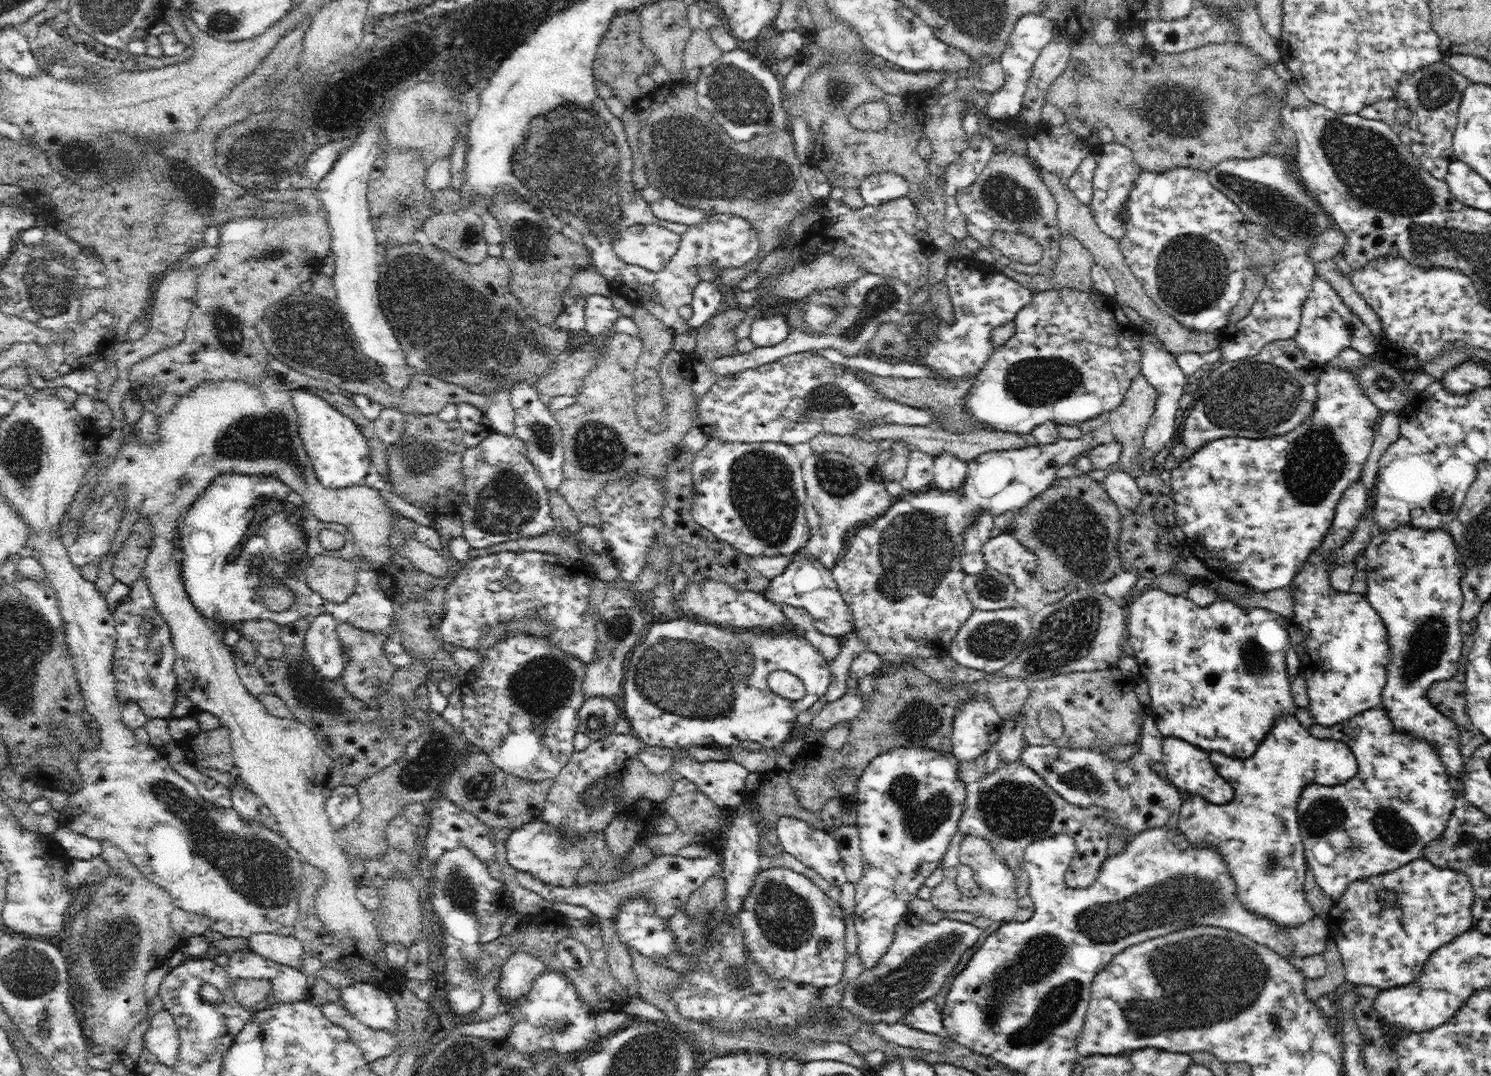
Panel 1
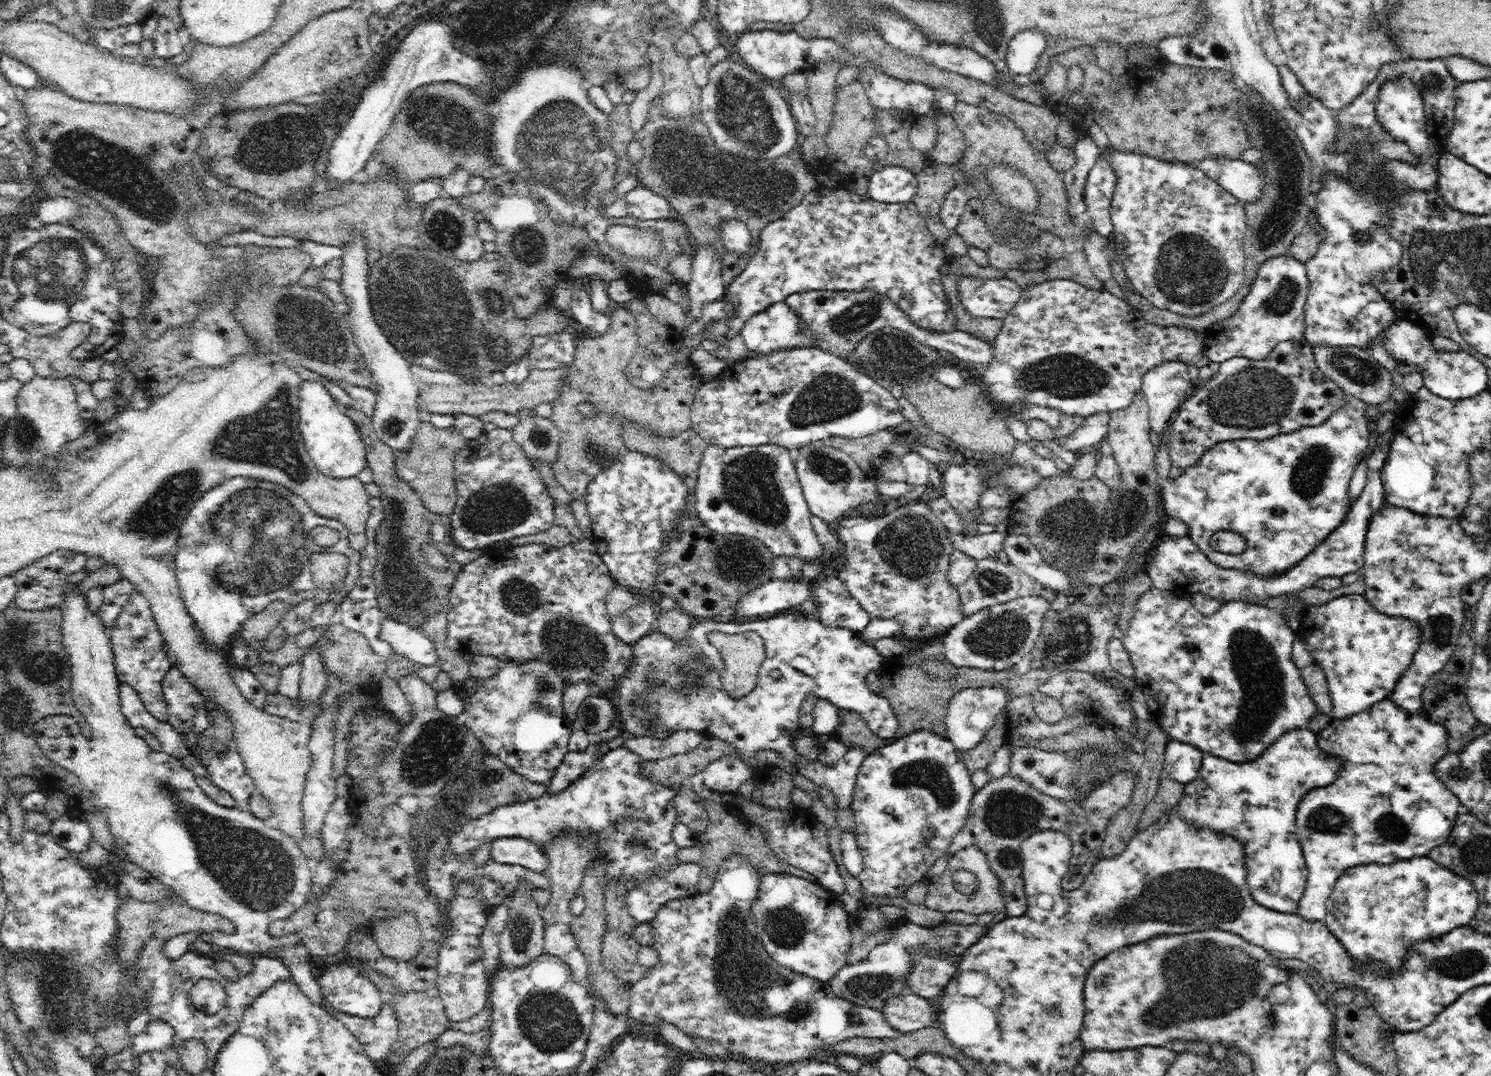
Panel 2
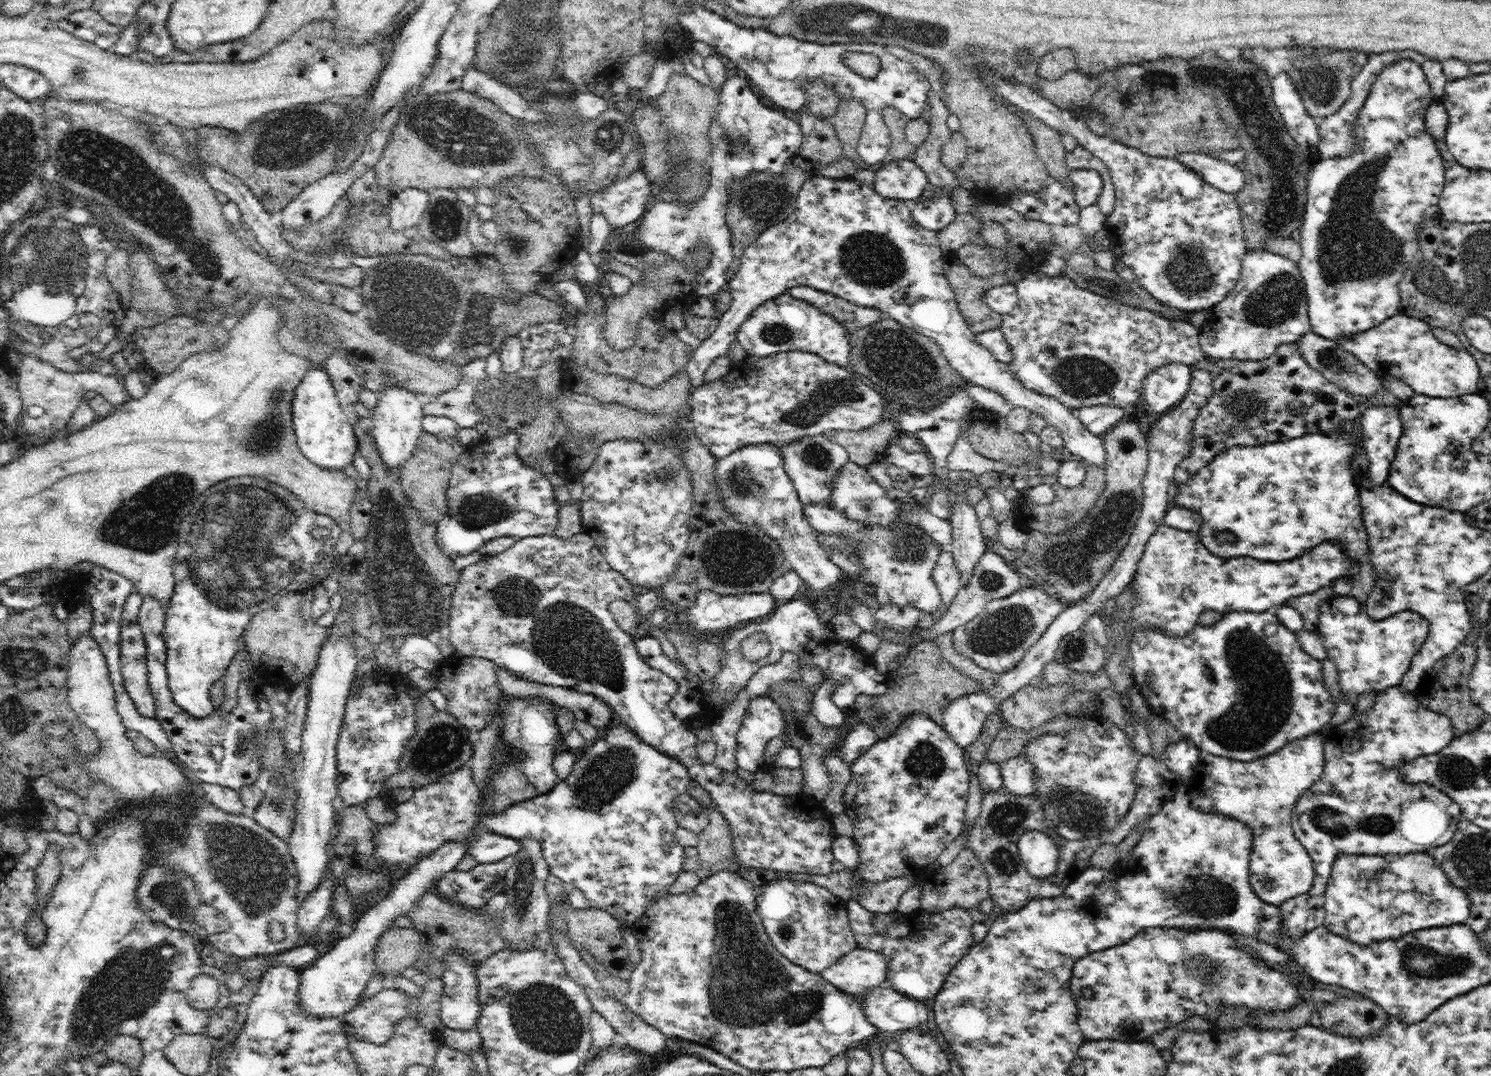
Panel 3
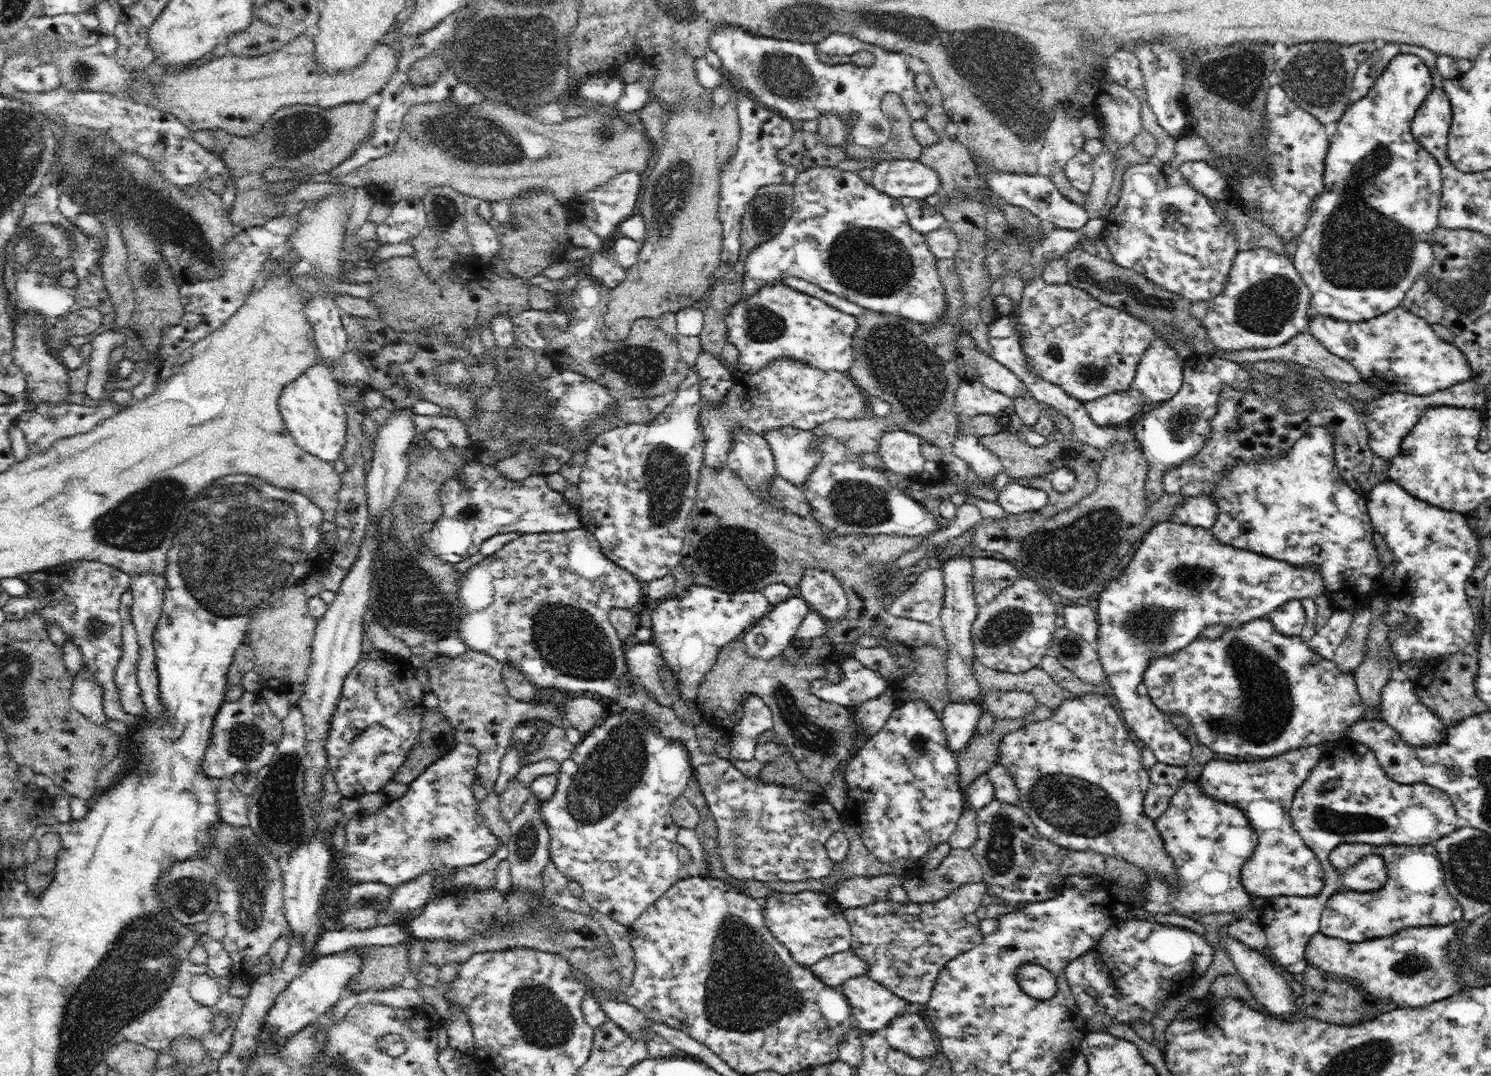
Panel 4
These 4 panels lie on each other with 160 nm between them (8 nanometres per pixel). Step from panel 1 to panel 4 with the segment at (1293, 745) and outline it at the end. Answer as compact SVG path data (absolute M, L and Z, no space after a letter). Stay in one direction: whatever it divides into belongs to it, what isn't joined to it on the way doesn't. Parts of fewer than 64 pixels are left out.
M1320 743L1297 748L1261 761L1232 762L1224 757L1210 760L1196 779L1201 791L1210 798L1233 804L1248 817L1257 834L1257 846L1240 870L1240 881L1254 896L1314 896L1325 883L1323 864L1307 847L1292 824L1290 808L1299 786L1316 767L1329 745Z

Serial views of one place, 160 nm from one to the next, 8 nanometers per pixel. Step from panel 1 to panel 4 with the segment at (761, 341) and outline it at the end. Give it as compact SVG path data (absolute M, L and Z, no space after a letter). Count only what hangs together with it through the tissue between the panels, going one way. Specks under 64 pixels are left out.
M784 282L764 286L752 296L743 296L734 306L728 308L724 322L728 342L735 344L739 350L736 366L739 372L757 373L772 360L782 357L790 357L790 359L802 361L824 371L844 372L849 370L854 360L851 344L858 328L857 317L842 312L819 298L798 292Z

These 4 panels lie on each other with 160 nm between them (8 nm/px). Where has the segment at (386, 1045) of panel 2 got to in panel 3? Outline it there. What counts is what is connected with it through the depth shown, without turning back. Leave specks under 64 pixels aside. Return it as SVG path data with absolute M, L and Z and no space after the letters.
M396 986L367 996L356 1004L351 1015L345 1018L345 1031L360 1041L376 1045L389 1043L398 1020L409 1016L409 1002L407 993Z

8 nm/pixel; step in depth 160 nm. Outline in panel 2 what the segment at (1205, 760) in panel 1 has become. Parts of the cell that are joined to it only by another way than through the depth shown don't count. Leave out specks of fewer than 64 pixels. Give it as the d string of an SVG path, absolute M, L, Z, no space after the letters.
M1170 739L1165 750L1164 774L1187 784L1200 776L1203 752L1188 743Z

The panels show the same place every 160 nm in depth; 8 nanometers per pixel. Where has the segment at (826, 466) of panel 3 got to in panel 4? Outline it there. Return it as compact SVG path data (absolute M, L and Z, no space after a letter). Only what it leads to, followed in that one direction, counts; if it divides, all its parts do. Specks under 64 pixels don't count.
M783 427L764 438L772 450L777 476L801 489L812 470L821 464L819 437L813 431Z

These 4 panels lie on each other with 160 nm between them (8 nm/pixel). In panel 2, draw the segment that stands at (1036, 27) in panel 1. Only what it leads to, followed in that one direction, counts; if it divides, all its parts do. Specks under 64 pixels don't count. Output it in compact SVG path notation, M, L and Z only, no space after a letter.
M1022 30L1016 33L1008 45L1005 56L1009 72L1025 78L1036 68L1038 58L1042 56L1045 48L1046 37L1040 30Z

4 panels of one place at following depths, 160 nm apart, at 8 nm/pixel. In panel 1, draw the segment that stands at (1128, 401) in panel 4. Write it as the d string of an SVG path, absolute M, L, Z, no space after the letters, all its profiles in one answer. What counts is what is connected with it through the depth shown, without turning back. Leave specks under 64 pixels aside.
M1082 434L1080 439L1067 440L1060 438L1053 444L1044 445L1038 443L1036 446L1028 446L1024 448L1007 449L1007 450L992 450L985 454L970 460L968 463L968 476L966 480L961 484L959 492L942 490L930 490L924 494L913 494L904 497L903 500L896 502L889 508L884 514L878 516L876 520L869 524L863 525L858 528L855 534L852 536L849 546L843 549L842 560L838 562L832 569L833 579L837 582L839 591L844 597L845 603L848 605L849 610L852 611L853 616L853 630L856 631L857 637L867 644L867 650L871 650L876 654L880 654L880 658L883 660L883 664L900 666L900 664L909 664L910 658L930 658L930 656L946 656L949 654L950 644L956 632L962 628L962 625L968 620L969 616L972 616L972 612L975 609L968 598L968 594L963 587L963 580L966 578L967 573L964 572L961 566L962 550L964 550L964 528L972 526L976 516L980 516L982 512L987 511L994 516L1000 516L1004 512L1013 511L1017 512L1027 506L1036 496L1045 492L1048 488L1051 488L1051 484L1057 479L1055 473L1058 469L1064 465L1068 465L1071 459L1077 456L1084 455L1084 450L1090 448L1091 435Z

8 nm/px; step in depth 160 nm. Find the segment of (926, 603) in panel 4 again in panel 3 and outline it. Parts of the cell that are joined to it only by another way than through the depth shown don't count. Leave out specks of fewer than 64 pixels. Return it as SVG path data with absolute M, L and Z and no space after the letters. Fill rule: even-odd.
M944 549L938 558L938 563L933 571L933 579L936 581L936 587L944 601L945 612L957 592L962 588L962 583L960 583L961 577L952 558L952 552L949 549ZM888 604L888 606L882 606L873 611L875 620L881 624L893 626L893 628L905 628L905 630L912 630L916 627L927 629L938 620L931 612L922 612L919 608L908 605Z

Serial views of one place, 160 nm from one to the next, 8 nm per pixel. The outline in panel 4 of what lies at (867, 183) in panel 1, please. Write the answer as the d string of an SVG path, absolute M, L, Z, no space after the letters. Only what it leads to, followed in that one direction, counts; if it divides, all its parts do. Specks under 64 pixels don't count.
M880 157L873 168L871 182L876 190L894 198L925 199L938 193L941 186L937 172L922 164L919 158L900 160Z

